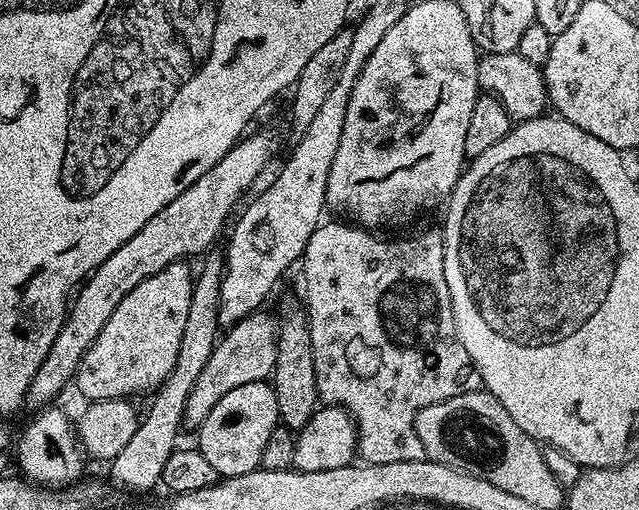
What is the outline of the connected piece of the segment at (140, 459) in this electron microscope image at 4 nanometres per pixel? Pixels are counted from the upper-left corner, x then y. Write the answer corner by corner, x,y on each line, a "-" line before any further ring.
211,251
202,258
203,266
197,269
197,276
195,277
195,286
193,287
193,299
189,303
189,315
185,319
185,332
181,335
181,347
177,351
177,363
173,363
173,371
169,371
169,379
165,379
165,383
161,383
161,387
155,390
153,396
150,398
151,406
147,409
147,414
144,412
142,414
137,431
133,431
133,439
129,439
129,443
122,449
121,455
117,455
109,462
109,469
111,469
111,477
120,485
123,489
132,489
135,493
143,493
146,489
151,489
154,485
158,486
163,479
163,472
165,471
165,462
169,459
169,455
177,448
177,442
175,441
179,437
179,425
181,429
181,424
183,420
183,411
185,409
185,403
189,397
189,391
193,391
193,383
197,383
197,375
201,375
201,371
205,368
205,363
209,363
209,355
213,355
215,350
215,343
219,340
221,336
221,326
219,323
219,292
221,291
221,279
223,278
223,258
224,254
222,252
215,253
216,251

